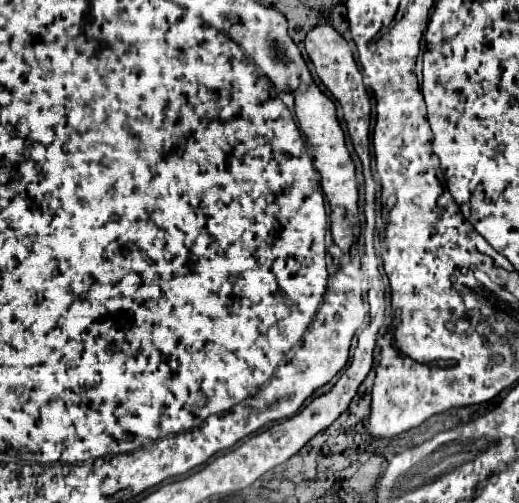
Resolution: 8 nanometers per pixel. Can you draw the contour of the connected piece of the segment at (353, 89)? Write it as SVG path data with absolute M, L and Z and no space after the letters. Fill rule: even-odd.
M323 24L323 26L317 26L313 28L307 38L305 38L305 50L315 66L315 72L319 76L319 80L325 84L325 88L331 92L331 96L334 99L337 106L337 114L343 118L345 124L347 124L347 132L351 136L351 142L353 142L353 148L363 164L363 176L364 176L364 189L365 200L363 204L363 214L365 218L363 240L365 256L369 258L375 258L374 248L374 235L375 235L375 222L376 212L375 204L375 188L376 182L371 176L371 158L369 158L369 120L371 120L371 100L369 100L369 94L367 94L367 88L363 84L363 76L353 60L353 54L351 54L351 48L347 44L347 40L337 32L333 30L329 24Z

